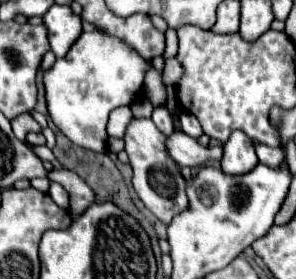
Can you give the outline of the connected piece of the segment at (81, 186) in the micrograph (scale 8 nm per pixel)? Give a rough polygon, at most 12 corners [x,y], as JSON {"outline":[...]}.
{"outline":[[68,169],[50,171],[50,181],[66,187],[72,213],[96,203],[94,191]]}

